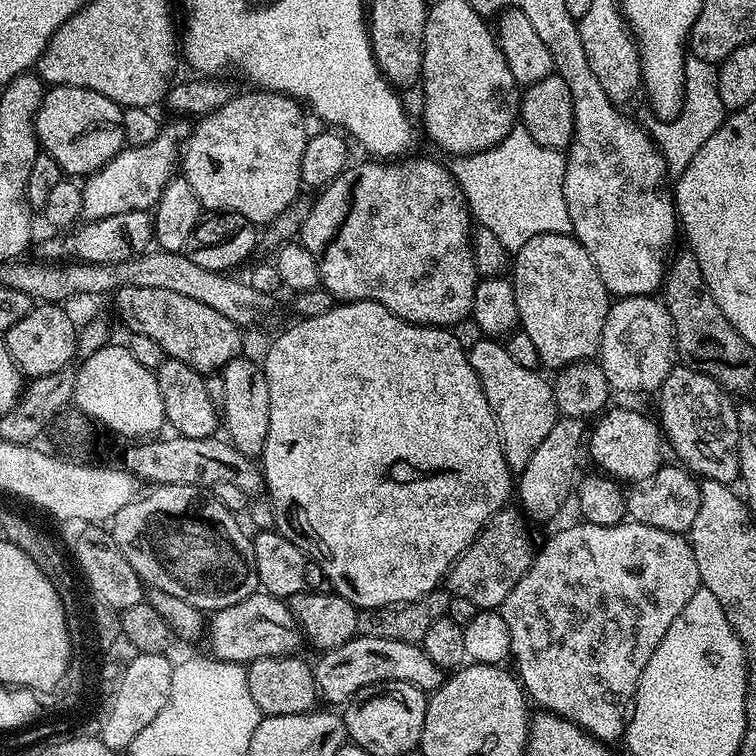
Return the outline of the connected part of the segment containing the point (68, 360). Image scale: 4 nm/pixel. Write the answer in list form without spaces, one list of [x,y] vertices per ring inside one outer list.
[[[37,303],[30,314],[14,322],[14,326],[10,326],[2,338],[6,342],[6,350],[10,350],[10,358],[28,378],[54,374],[69,367],[73,363],[72,359],[78,356],[77,321],[70,321],[60,304]]]

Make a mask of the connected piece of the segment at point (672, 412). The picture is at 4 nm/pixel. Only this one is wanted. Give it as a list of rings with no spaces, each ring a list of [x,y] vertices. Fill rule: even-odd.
[[[675,366],[670,370],[659,388],[658,397],[658,420],[667,441],[669,438],[676,451],[675,459],[697,477],[731,485],[740,475],[740,427],[733,397],[717,380],[699,368],[687,366]]]

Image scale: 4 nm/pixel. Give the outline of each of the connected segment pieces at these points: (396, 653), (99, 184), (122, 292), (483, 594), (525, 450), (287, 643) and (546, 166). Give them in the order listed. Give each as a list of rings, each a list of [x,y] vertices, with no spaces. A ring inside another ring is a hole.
[[[359,634],[347,640],[342,646],[332,648],[319,657],[321,660],[314,664],[314,681],[319,699],[329,700],[337,706],[343,705],[350,697],[371,684],[382,682],[406,682],[416,688],[420,688],[426,694],[431,694],[444,683],[445,673],[430,658],[426,658],[423,647],[420,644],[410,642],[394,642],[390,638],[374,638],[373,636],[361,636]]]
[[[161,130],[158,138],[146,146],[137,148],[125,146],[119,154],[100,171],[93,172],[83,181],[84,216],[95,218],[109,216],[115,212],[143,212],[155,209],[162,190],[173,179],[172,167],[178,164],[176,136],[168,130]]]
[[[126,286],[114,293],[116,316],[125,328],[134,330],[134,334],[146,334],[162,346],[165,357],[196,369],[201,374],[215,373],[223,369],[226,362],[241,355],[241,325],[230,322],[230,318],[218,314],[211,306],[186,298],[183,294],[174,294],[170,290],[150,290],[147,286]]]
[[[501,510],[484,525],[482,544],[484,540],[484,552],[476,556],[476,564],[468,568],[468,572],[457,571],[451,577],[450,588],[453,593],[462,598],[470,598],[478,610],[496,610],[503,604],[506,594],[514,590],[518,578],[526,574],[526,570],[532,564],[534,544],[524,529],[525,521],[521,513]],[[457,575],[457,576],[456,576]],[[456,576],[456,577],[455,577]]]
[[[483,338],[467,349],[468,361],[478,374],[478,382],[490,402],[490,410],[500,431],[502,450],[513,473],[523,472],[526,462],[534,458],[534,450],[546,439],[546,434],[554,430],[558,419],[553,385],[544,381],[537,369],[521,366],[510,358],[503,343],[496,338]]]
[[[257,590],[242,602],[234,602],[234,606],[226,606],[222,610],[211,613],[206,624],[208,648],[211,659],[225,660],[245,666],[258,658],[267,656],[283,656],[291,653],[298,641],[296,621],[292,619],[292,609],[285,601],[271,596],[269,592]]]
[[[517,124],[494,147],[455,157],[450,171],[463,192],[471,217],[493,231],[505,249],[515,252],[538,234],[571,233],[564,194],[566,160],[559,149],[539,146],[524,126]]]

